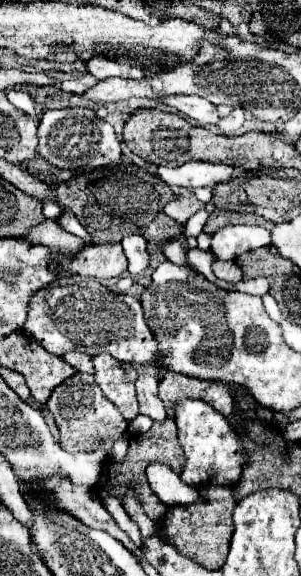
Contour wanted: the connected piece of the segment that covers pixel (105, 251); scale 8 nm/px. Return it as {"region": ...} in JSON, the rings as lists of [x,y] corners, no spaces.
{"region":[[[90,244],[66,264],[66,276],[82,274],[92,278],[114,278],[126,272],[126,256],[120,244]]]}

